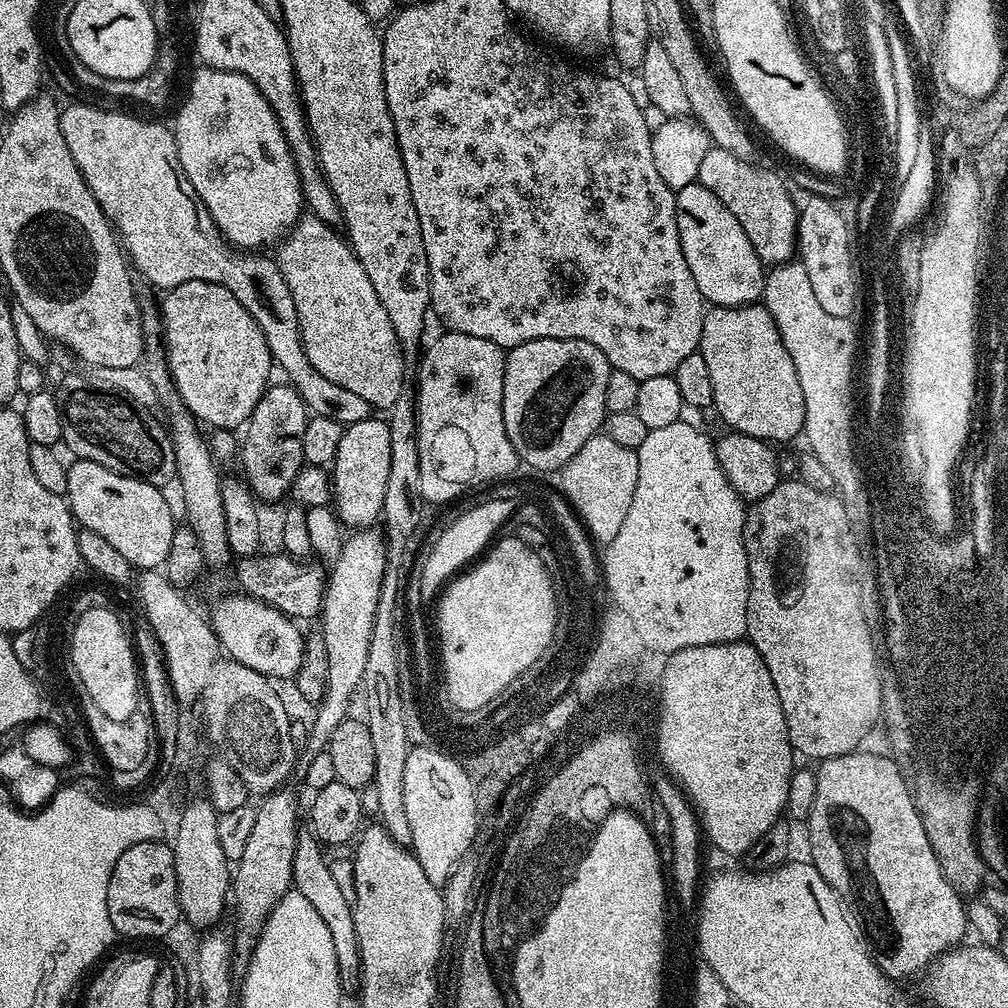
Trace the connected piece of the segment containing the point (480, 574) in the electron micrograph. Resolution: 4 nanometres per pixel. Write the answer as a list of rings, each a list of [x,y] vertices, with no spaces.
[[[508,534],[505,540],[497,539],[469,567],[467,570],[461,571],[443,589],[440,600],[440,654],[438,656],[444,659],[442,663],[442,671],[445,686],[452,695],[452,700],[456,700],[456,704],[460,704],[460,708],[476,708],[476,704],[484,704],[484,700],[488,700],[488,696],[493,696],[495,692],[500,692],[500,688],[504,688],[504,684],[508,684],[508,680],[512,680],[512,676],[516,676],[516,672],[520,672],[520,668],[524,668],[524,664],[528,664],[528,660],[532,660],[532,656],[536,656],[536,652],[540,652],[540,648],[544,648],[544,644],[548,644],[548,632],[552,632],[552,612],[558,608],[556,601],[556,592],[552,589],[553,577],[546,570],[546,566],[538,558],[535,547],[531,543],[519,540],[514,534]]]

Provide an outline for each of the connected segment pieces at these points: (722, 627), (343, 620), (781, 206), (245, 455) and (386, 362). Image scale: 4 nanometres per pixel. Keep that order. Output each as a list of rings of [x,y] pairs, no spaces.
[[[681,418],[670,426],[653,428],[646,434],[646,442],[636,449],[638,454],[638,486],[634,486],[634,502],[630,502],[630,514],[622,521],[622,527],[614,542],[610,542],[602,552],[602,584],[606,586],[607,594],[616,595],[620,605],[623,605],[639,628],[640,635],[647,640],[648,645],[663,649],[667,654],[677,652],[690,646],[710,646],[711,644],[728,644],[732,640],[743,640],[747,637],[746,602],[748,601],[748,559],[744,545],[744,514],[745,501],[728,485],[722,466],[718,466],[716,446],[713,437],[708,437],[700,428],[687,424],[687,419]]]
[[[375,527],[366,528],[349,535],[344,541],[338,558],[331,561],[330,571],[327,573],[324,585],[324,607],[322,609],[322,621],[324,620],[322,635],[326,642],[326,655],[330,657],[330,674],[327,675],[326,694],[315,705],[316,717],[310,720],[308,738],[298,752],[298,760],[301,765],[307,766],[310,762],[314,762],[317,754],[327,749],[330,734],[334,734],[334,730],[338,730],[342,721],[349,719],[348,706],[352,700],[352,694],[361,687],[364,679],[366,654],[370,650],[370,638],[374,630],[374,618],[378,614],[378,598],[382,594],[382,578],[387,561],[383,531],[377,530]]]
[[[713,146],[706,158],[702,158],[702,166],[698,166],[696,178],[699,184],[706,186],[706,190],[710,190],[710,194],[718,194],[722,206],[726,206],[726,210],[730,210],[730,214],[738,218],[738,223],[742,225],[742,230],[746,230],[746,238],[750,238],[750,246],[754,246],[761,264],[787,264],[798,252],[797,201],[792,201],[786,180],[784,185],[782,177],[775,176],[764,168],[755,168],[752,162],[743,156],[730,154],[730,150]]]
[[[273,383],[265,391],[258,406],[254,406],[252,417],[243,429],[244,440],[242,436],[242,443],[238,448],[238,460],[244,463],[244,472],[248,475],[247,487],[260,502],[287,497],[294,478],[305,465],[300,436],[306,430],[310,413],[291,384],[279,383]]]
[[[311,214],[301,215],[295,226],[279,241],[280,256],[278,263],[282,278],[286,278],[286,286],[290,286],[290,295],[294,298],[294,310],[298,312],[300,334],[304,343],[306,358],[322,374],[322,378],[330,378],[342,390],[350,390],[366,398],[373,409],[387,410],[405,391],[404,356],[402,345],[396,339],[396,331],[386,314],[382,302],[378,302],[378,293],[374,290],[374,282],[362,270],[362,262],[352,253],[352,245],[343,235],[336,233],[333,225],[326,224]]]

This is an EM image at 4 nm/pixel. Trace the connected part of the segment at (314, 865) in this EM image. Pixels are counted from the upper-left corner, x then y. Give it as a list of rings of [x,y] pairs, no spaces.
[[[300,834],[296,837],[294,850],[292,884],[302,898],[307,898],[310,906],[318,910],[322,922],[326,922],[326,930],[330,930],[330,938],[334,938],[334,958],[338,962],[341,989],[352,990],[360,987],[360,951],[358,938],[354,930],[354,914],[352,913],[353,901],[348,900],[341,893],[336,879],[330,874],[329,857],[324,857],[325,849],[319,840],[311,834]]]

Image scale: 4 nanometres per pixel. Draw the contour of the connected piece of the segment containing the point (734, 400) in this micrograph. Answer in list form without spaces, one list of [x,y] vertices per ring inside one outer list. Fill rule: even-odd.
[[[763,303],[743,304],[740,308],[713,307],[704,317],[698,350],[706,358],[714,385],[712,408],[724,419],[725,429],[769,442],[792,440],[803,433],[806,402],[802,402],[798,370],[794,370],[794,358],[790,358],[790,350],[786,350],[782,334],[778,334],[778,326],[774,326],[774,318],[770,318]]]

